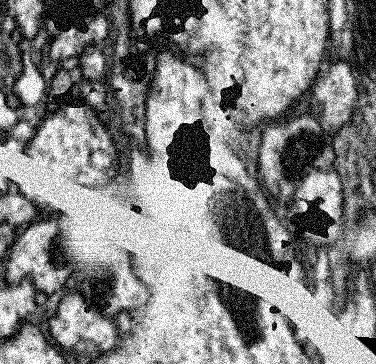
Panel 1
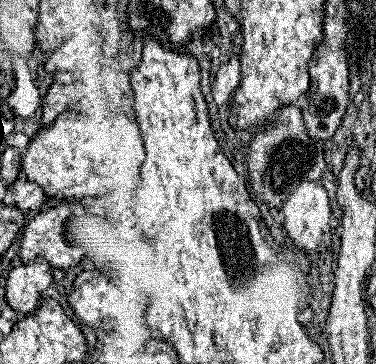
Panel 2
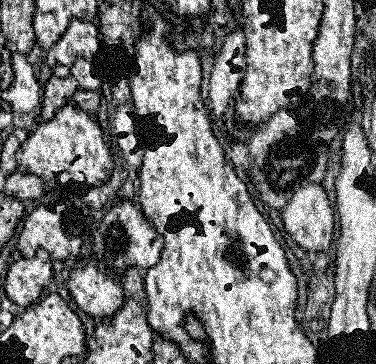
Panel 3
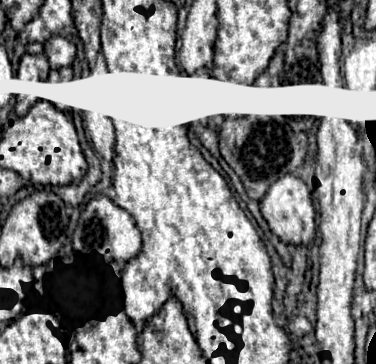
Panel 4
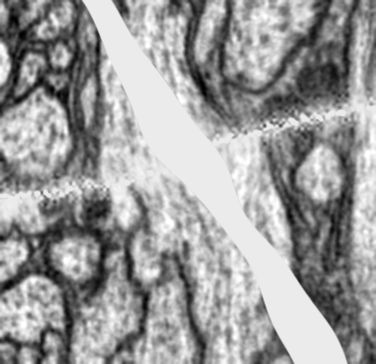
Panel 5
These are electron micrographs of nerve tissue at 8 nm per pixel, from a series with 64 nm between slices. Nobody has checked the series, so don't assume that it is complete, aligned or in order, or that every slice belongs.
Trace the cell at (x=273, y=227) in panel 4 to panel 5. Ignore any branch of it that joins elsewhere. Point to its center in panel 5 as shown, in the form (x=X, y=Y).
(x=321, y=176)

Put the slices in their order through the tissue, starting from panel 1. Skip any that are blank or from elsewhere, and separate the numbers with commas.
1, 2, 3, 4, 5

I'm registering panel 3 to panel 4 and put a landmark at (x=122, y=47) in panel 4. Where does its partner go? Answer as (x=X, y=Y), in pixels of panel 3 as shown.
(x=149, y=79)

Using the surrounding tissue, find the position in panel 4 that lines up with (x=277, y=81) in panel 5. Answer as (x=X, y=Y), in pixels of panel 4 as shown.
(x=261, y=79)

